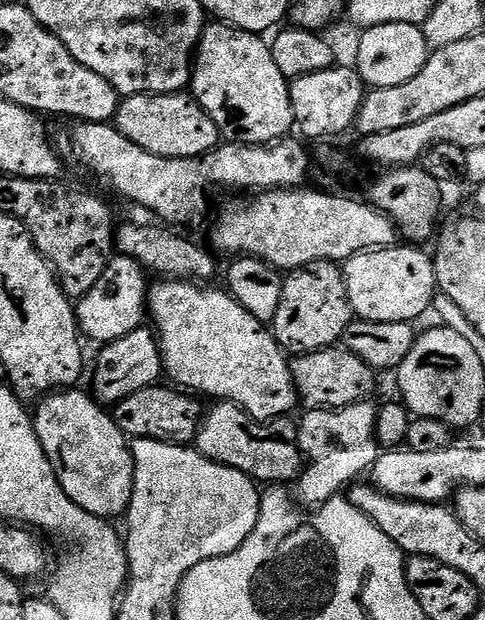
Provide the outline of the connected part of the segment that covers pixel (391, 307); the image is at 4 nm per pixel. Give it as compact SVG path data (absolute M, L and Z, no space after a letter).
M396 245L380 251L362 251L349 257L342 264L345 289L349 293L351 310L359 319L374 323L411 323L418 315L428 314L434 304L437 288L435 285L435 265L430 254L415 245Z

